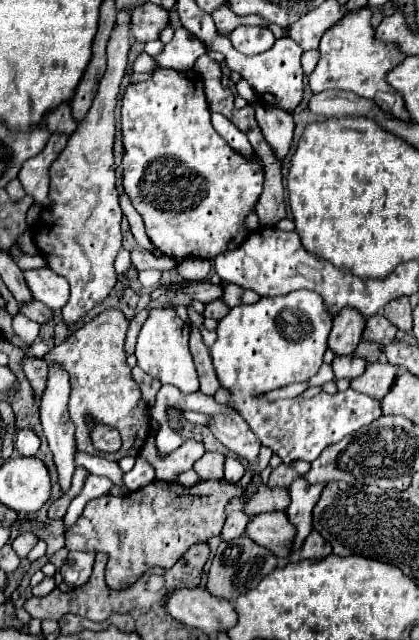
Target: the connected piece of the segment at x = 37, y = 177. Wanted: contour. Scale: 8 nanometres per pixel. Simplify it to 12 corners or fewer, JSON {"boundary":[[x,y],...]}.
{"boundary":[[54,133],[18,175],[36,205],[48,205],[52,161],[66,147]]}

